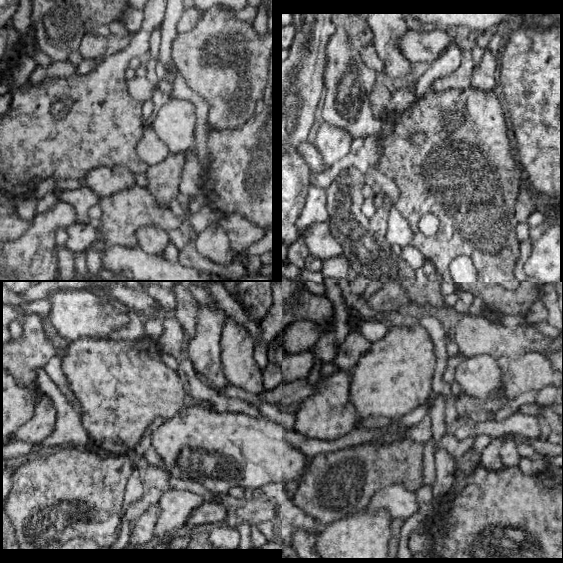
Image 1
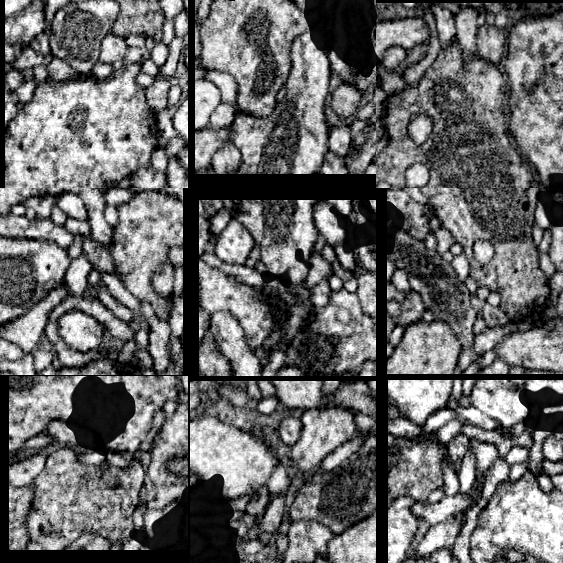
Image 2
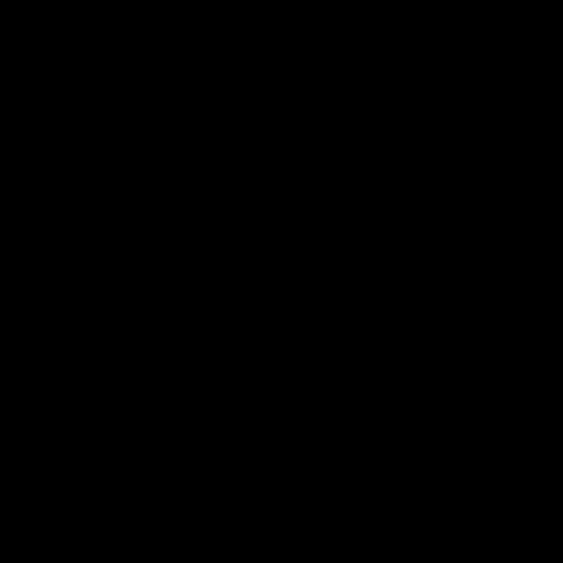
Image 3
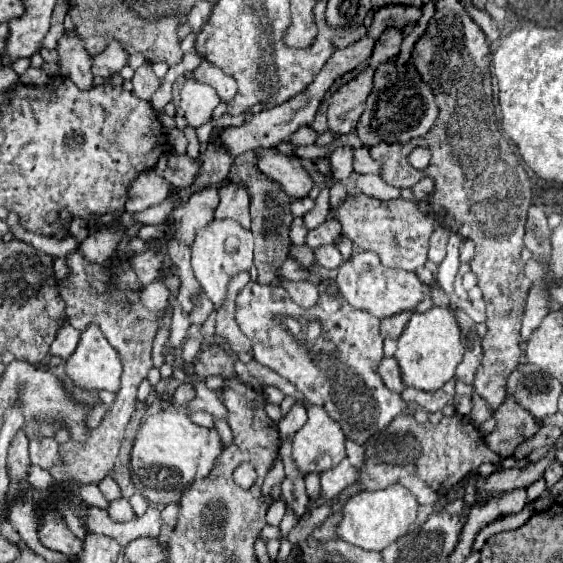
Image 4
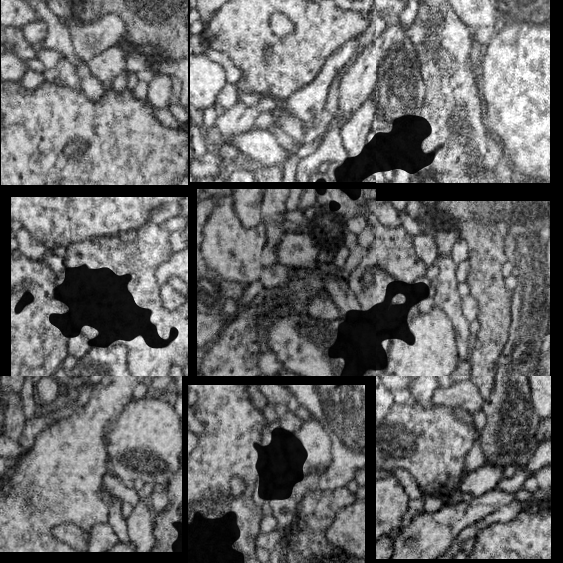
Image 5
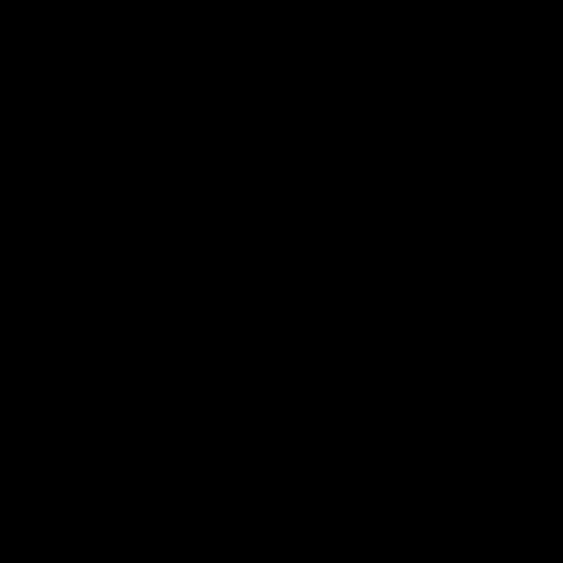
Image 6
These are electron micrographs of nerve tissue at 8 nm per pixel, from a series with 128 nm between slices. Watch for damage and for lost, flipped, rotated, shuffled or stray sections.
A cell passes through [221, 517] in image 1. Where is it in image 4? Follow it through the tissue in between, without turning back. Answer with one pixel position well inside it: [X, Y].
[145, 553]

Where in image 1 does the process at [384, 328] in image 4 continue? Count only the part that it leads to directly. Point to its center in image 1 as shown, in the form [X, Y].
[391, 297]

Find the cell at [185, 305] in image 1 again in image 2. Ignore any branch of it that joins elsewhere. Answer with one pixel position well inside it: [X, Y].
[213, 364]

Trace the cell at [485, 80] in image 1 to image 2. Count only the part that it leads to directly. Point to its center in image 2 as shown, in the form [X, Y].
[491, 43]

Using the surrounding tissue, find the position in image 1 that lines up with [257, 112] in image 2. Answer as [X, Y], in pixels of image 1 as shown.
[240, 124]

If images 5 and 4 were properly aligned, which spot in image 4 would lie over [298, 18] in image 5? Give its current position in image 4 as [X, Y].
[296, 25]

